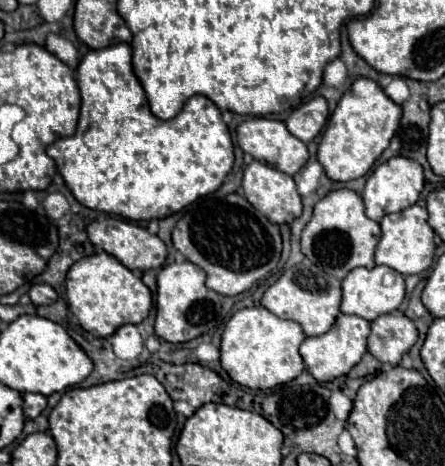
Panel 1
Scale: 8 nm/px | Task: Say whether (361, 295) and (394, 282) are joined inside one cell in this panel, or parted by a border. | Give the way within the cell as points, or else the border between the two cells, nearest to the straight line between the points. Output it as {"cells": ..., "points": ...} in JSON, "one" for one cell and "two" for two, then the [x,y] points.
{"cells":"one","points":[[383,289]]}

